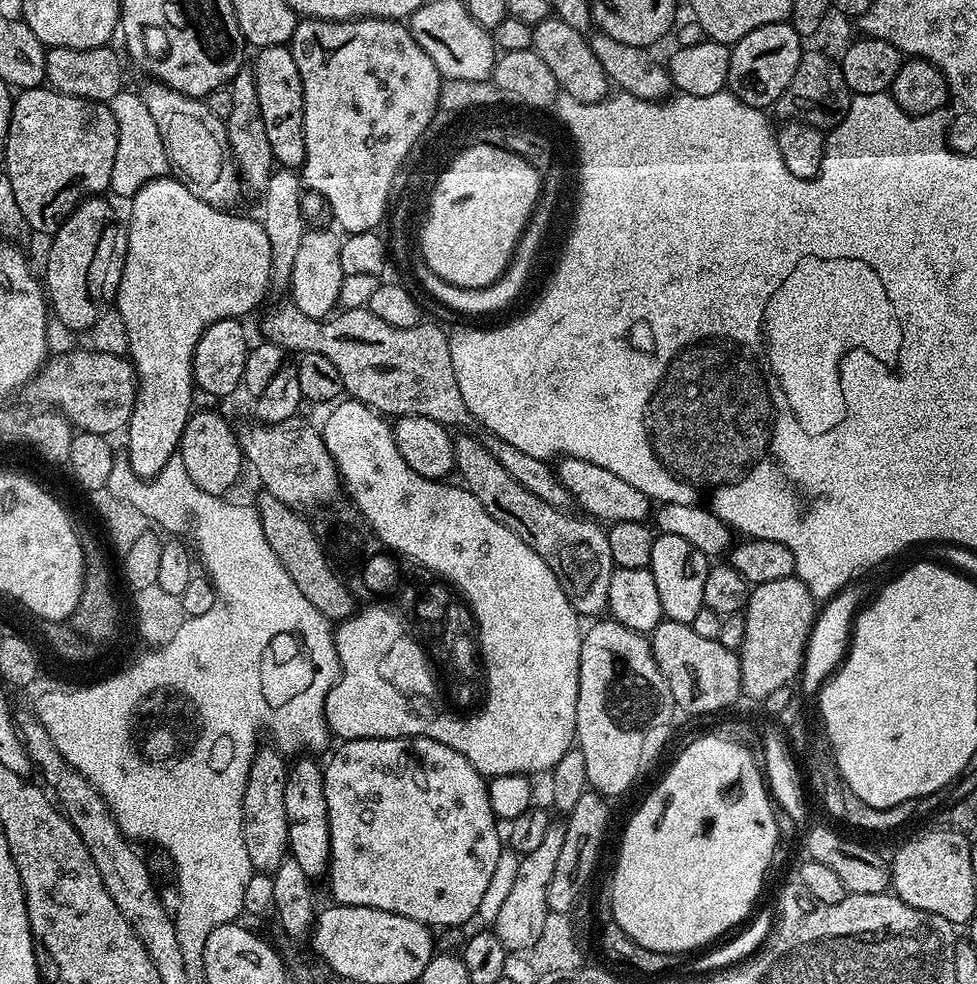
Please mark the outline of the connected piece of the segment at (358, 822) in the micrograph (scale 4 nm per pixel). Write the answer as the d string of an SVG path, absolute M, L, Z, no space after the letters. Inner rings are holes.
M399 736L398 738L362 738L346 740L341 748L323 765L324 785L326 786L326 810L330 814L330 860L326 881L332 891L332 900L338 904L353 904L386 910L394 914L402 914L406 918L414 918L429 926L436 924L464 924L473 919L478 910L478 902L482 902L482 893L490 886L490 878L494 874L494 866L498 866L498 858L502 851L502 828L499 828L498 817L492 809L489 781L458 750L450 750L442 742L429 736Z

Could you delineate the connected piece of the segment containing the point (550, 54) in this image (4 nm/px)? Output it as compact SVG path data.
M549 18L532 29L532 48L550 66L559 91L565 96L578 98L580 102L598 102L610 92L610 81L603 72L589 44L589 37L583 32L566 26L566 22Z

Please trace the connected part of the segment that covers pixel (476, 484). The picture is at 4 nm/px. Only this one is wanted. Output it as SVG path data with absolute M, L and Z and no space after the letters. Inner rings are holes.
M460 434L453 439L455 471L460 472L463 487L486 506L486 514L502 526L514 530L550 570L558 578L566 598L574 606L574 610L584 618L596 618L608 607L610 594L610 574L614 567L610 558L610 542L608 533L597 521L584 514L571 516L571 511L555 508L547 502L542 502L535 494L530 494L522 482L517 482L503 468L502 462L494 458L490 450L486 450L483 439L475 440L472 436Z

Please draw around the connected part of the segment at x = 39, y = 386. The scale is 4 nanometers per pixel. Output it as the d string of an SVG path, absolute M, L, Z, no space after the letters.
M87 351L53 355L31 380L32 396L44 403L41 405L63 412L73 429L106 437L111 437L112 432L123 433L136 405L138 385L132 361L114 354Z

